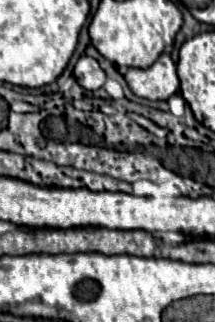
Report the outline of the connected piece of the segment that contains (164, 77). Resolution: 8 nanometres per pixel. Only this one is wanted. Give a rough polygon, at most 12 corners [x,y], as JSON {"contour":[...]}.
{"contour":[[162,53],[124,75],[134,95],[168,99],[180,87],[176,65]]}

